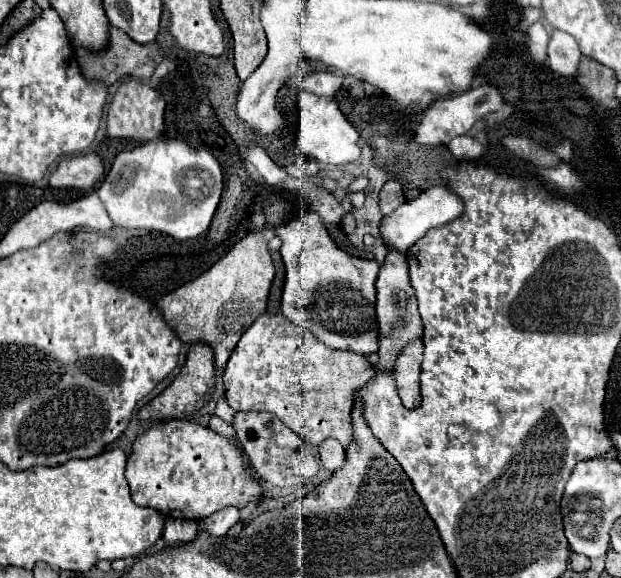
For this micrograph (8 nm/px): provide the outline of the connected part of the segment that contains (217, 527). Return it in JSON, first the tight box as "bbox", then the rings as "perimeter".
{"bbox":[200,507,240,537],"perimeter":[[[228,507],[228,509],[222,509],[222,511],[202,519],[200,521],[200,529],[206,531],[208,535],[212,535],[212,537],[222,537],[222,535],[226,535],[226,531],[234,523],[238,523],[238,519],[240,519],[240,511]]]}

